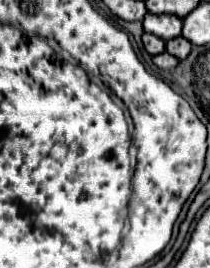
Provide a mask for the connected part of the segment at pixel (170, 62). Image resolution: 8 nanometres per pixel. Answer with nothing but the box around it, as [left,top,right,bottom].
[152,52,178,70]

